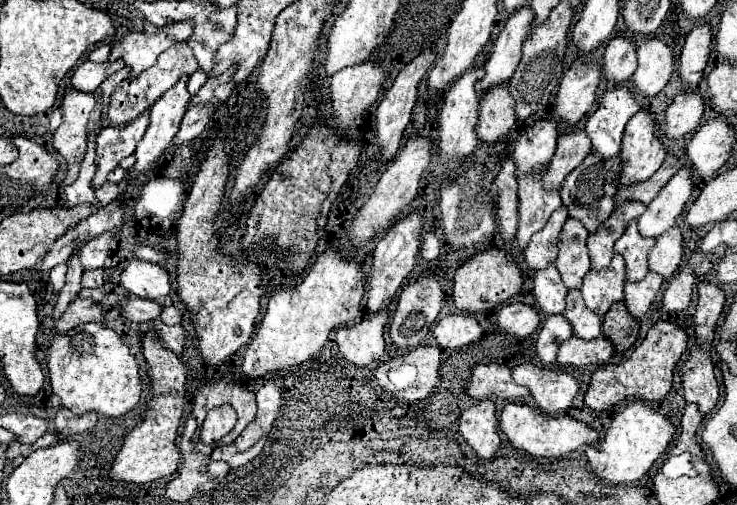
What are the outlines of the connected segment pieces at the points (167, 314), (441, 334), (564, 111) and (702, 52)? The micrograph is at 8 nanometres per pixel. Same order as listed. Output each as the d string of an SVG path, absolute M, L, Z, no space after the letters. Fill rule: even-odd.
M164 306L160 312L160 320L166 324L180 324L180 310L176 310L174 306Z
M468 314L444 316L436 322L432 332L442 348L460 348L470 342L476 342L476 338L482 336L480 324Z
M576 60L564 74L556 94L556 122L576 126L594 106L596 88L600 82L600 68L596 62Z
M698 26L686 36L686 42L680 54L680 78L686 90L692 90L698 86L708 62L710 46L712 46L710 26Z

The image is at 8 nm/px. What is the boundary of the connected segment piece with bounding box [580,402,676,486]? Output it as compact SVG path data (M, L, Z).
M632 402L613 416L601 444L588 448L584 446L580 452L584 454L586 462L590 462L590 470L594 470L594 474L598 474L606 486L636 486L648 474L656 458L668 448L674 432L676 428L660 412L654 412L640 402Z

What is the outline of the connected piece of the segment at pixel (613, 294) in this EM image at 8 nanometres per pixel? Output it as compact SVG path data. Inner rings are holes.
M616 254L606 270L590 270L580 288L586 308L590 308L594 314L604 316L614 302L620 302L624 298L624 276L626 272L622 266L622 258L618 258Z

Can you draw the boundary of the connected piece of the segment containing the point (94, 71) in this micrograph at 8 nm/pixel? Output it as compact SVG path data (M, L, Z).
M82 62L72 78L70 78L70 84L68 88L72 90L78 90L78 92L94 92L100 82L104 82L108 74L116 72L122 68L122 62L106 62L106 64L94 64L94 62Z

